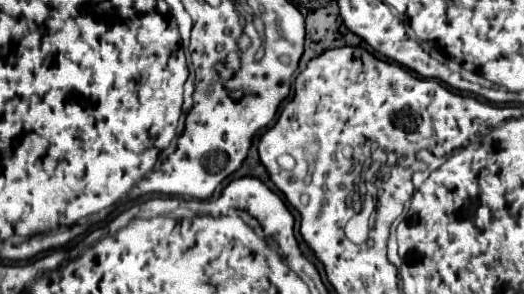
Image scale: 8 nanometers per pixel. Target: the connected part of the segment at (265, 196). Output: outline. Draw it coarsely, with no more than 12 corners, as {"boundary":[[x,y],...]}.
{"boundary":[[259,179],[229,185],[225,199],[241,207],[289,255],[293,219],[285,203]]}

